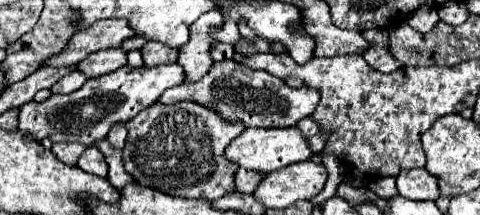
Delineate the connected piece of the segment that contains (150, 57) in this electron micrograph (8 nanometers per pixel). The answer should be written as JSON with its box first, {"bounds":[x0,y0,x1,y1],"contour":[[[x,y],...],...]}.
{"bounds":[141,41,179,67],"contour":[[[147,41],[145,47],[141,49],[143,61],[147,67],[157,67],[157,65],[167,65],[167,63],[175,63],[179,49],[171,49],[167,45],[155,43],[155,41]]]}

